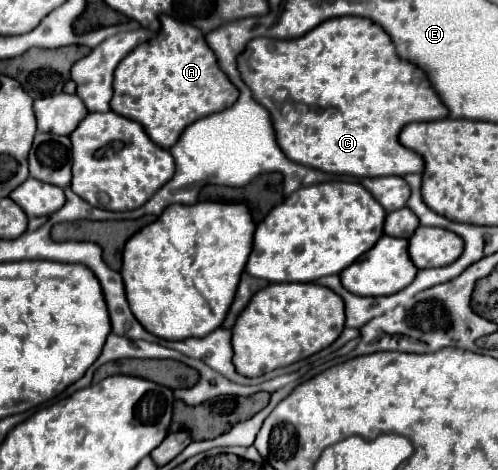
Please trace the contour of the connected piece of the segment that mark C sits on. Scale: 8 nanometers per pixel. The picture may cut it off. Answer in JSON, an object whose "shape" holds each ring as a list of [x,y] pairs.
{"shape":[[[339,16],[339,18],[325,20],[323,24],[319,24],[317,28],[313,28],[311,32],[307,32],[305,36],[293,38],[293,40],[253,38],[247,44],[245,52],[237,58],[237,64],[239,64],[239,72],[241,72],[243,82],[253,92],[253,98],[269,110],[269,114],[273,118],[277,142],[279,142],[281,150],[285,152],[285,156],[289,160],[297,162],[297,164],[303,164],[303,166],[309,166],[309,168],[315,168],[315,170],[323,170],[323,172],[331,172],[331,174],[351,174],[351,176],[357,176],[357,178],[365,178],[365,176],[391,176],[391,174],[393,176],[405,176],[405,174],[411,174],[411,172],[421,174],[423,172],[423,158],[417,152],[413,152],[413,150],[409,150],[409,148],[405,148],[405,146],[399,144],[399,132],[409,122],[417,122],[417,120],[439,120],[439,118],[445,118],[449,114],[449,110],[445,108],[445,104],[439,100],[439,96],[437,96],[437,92],[435,92],[429,76],[417,64],[407,62],[401,56],[397,56],[395,46],[393,46],[393,40],[389,38],[389,34],[379,24],[375,24],[373,20],[361,18],[361,16]]]}

